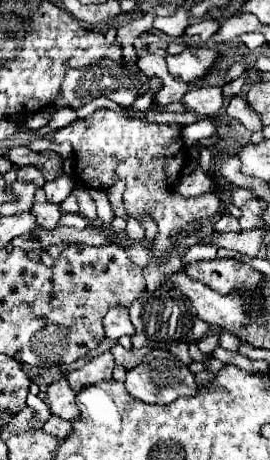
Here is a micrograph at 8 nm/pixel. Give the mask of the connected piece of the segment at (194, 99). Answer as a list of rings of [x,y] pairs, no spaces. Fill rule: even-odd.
[[[196,87],[184,95],[186,109],[204,117],[216,115],[222,103],[224,103],[224,97],[222,97],[220,87]]]

